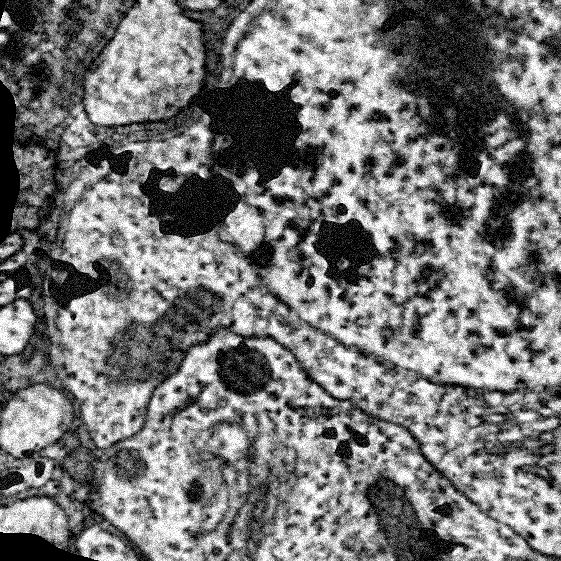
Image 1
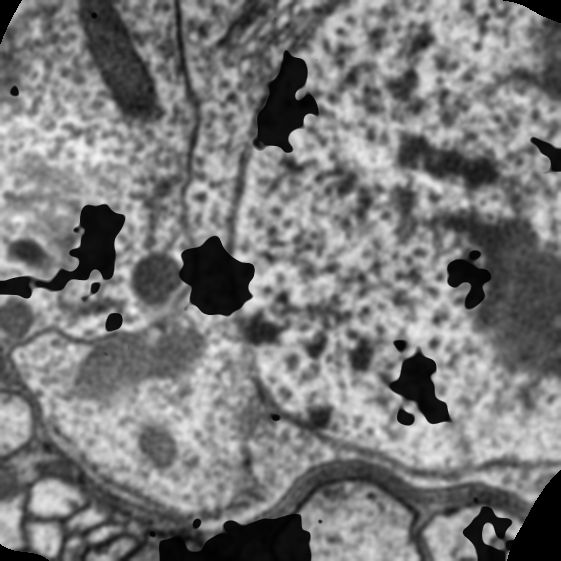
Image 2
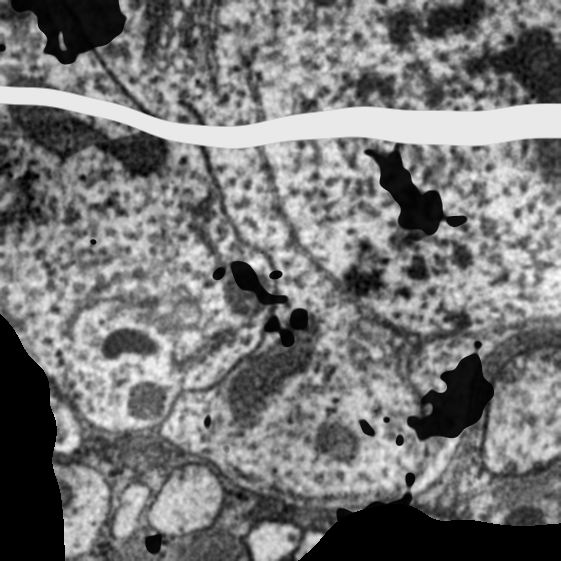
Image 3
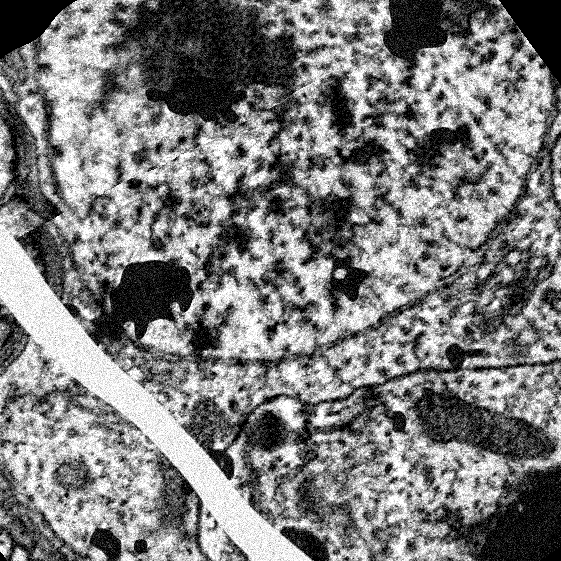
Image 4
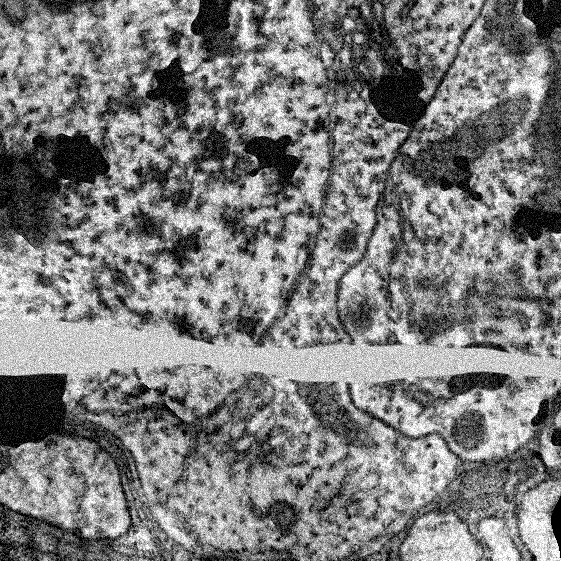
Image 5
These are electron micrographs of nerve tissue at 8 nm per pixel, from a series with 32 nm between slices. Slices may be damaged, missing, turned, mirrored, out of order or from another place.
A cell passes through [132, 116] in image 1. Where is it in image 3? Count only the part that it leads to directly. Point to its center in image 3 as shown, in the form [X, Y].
[545, 399]

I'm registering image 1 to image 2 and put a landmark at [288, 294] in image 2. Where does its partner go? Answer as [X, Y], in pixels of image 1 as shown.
[308, 254]

